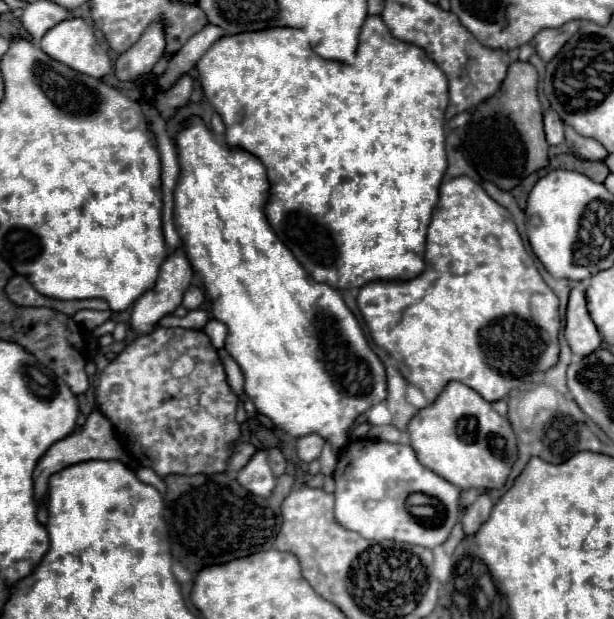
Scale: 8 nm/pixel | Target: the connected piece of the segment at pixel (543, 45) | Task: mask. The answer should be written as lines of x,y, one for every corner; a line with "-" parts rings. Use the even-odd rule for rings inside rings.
572,20
572,22
564,24
562,28
546,28
546,30
538,32
530,44
544,62
550,62
558,54
558,50
570,40
570,36
578,30
578,26
580,26
580,22

